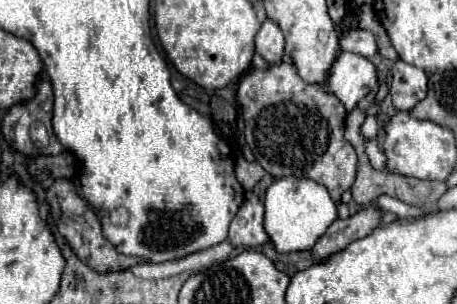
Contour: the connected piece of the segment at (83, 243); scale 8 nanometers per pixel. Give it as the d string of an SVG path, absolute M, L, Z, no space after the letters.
M57 180L49 190L47 190L47 200L51 204L51 212L53 218L57 222L59 232L65 236L65 240L71 244L71 248L75 250L75 254L89 264L93 270L97 272L109 272L109 270L119 270L119 268L129 268L133 264L141 264L145 260L135 258L135 256L123 256L119 252L115 252L113 244L103 236L101 232L101 220L97 216L97 212L93 212L87 202L77 194L75 186L69 180Z

